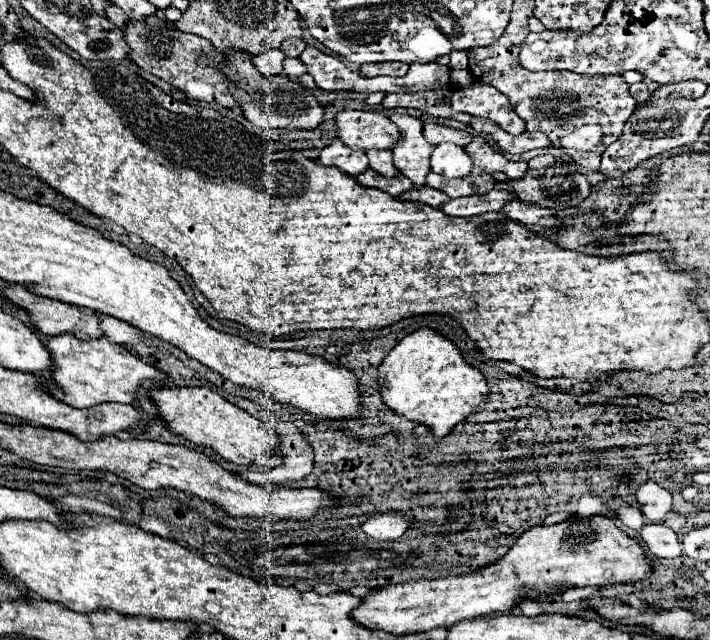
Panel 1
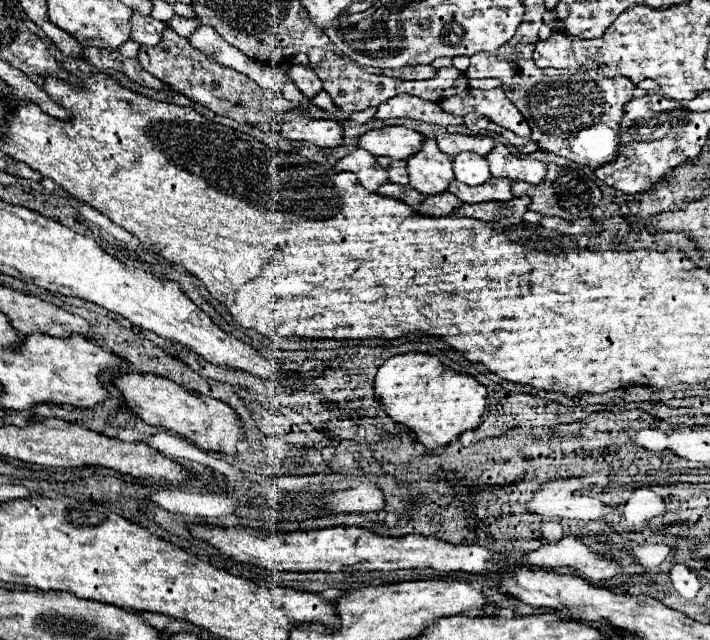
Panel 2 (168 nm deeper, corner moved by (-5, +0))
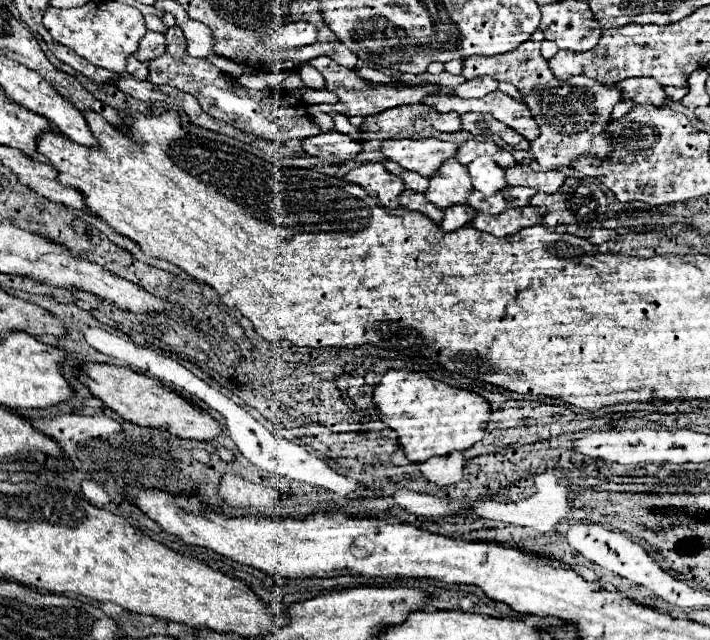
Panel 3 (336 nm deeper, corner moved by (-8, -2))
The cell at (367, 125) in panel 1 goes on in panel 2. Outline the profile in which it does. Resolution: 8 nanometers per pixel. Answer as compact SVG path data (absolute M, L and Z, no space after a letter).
M383 126L369 130L357 138L357 144L373 156L389 156L393 160L407 160L421 148L421 134L405 126Z

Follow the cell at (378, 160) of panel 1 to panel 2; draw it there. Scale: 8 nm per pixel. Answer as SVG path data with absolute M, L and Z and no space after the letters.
M393 160L387 168L389 172L389 182L395 182L395 184L409 184L409 176L407 176L407 170L405 170L407 162L405 160Z

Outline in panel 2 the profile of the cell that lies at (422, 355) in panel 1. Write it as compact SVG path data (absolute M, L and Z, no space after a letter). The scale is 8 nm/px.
M407 352L389 358L377 370L375 396L395 422L411 428L417 440L431 450L449 444L465 430L477 428L483 422L487 404L487 388L475 376L459 374L427 352Z

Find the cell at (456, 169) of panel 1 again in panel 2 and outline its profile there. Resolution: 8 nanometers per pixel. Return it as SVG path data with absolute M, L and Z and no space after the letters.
M461 152L453 156L453 172L459 182L469 186L479 186L491 176L485 158L471 152Z

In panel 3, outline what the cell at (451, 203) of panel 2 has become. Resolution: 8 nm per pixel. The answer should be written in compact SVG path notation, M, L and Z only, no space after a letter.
M468 204L464 206L452 206L450 210L444 212L444 222L440 224L440 228L444 232L452 232L458 230L460 226L466 226L468 222L472 222L472 216L476 216L476 210Z

